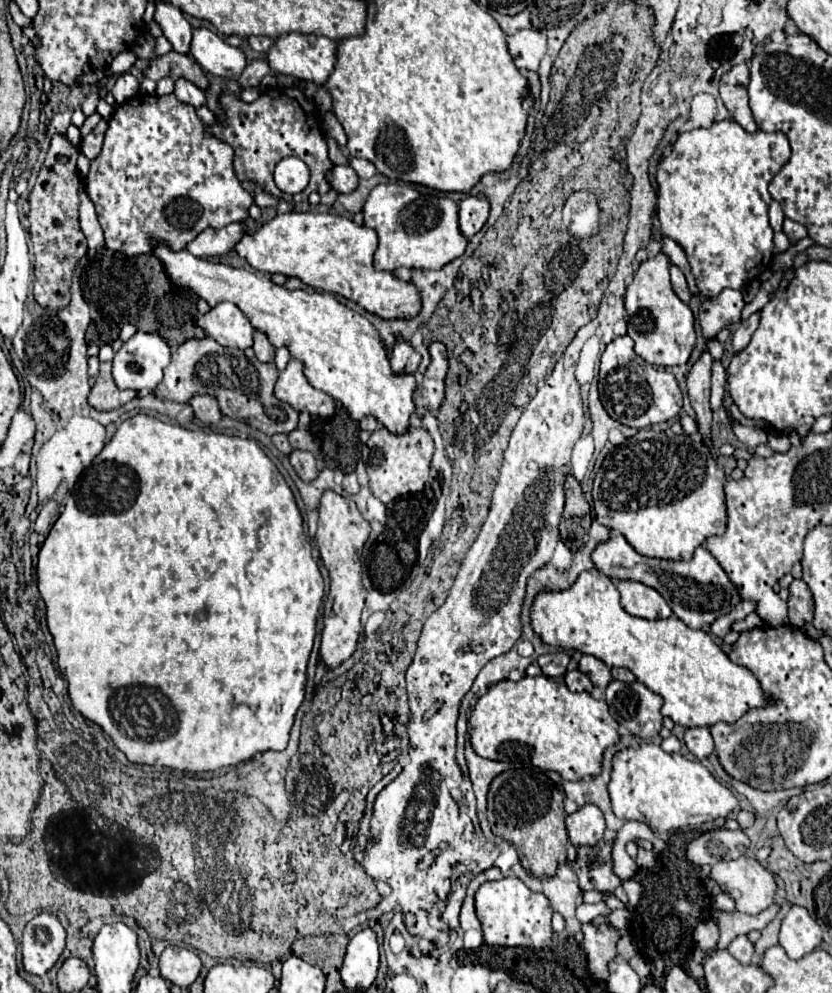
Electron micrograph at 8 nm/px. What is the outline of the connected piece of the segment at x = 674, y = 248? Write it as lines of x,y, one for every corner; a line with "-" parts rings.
661,237
661,243
663,243
663,253
665,253
665,255
671,259
671,263
677,265
677,267
683,271
683,275
687,277
687,283
689,283
691,293
699,293
697,287
695,287
695,279
693,279
693,275
691,275
691,267
689,267
689,261
687,261
687,255
685,255
683,247
681,247
677,241
673,241
671,237

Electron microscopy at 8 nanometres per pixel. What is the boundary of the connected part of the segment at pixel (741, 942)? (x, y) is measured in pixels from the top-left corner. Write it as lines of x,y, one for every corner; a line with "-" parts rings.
739,935
739,937
735,937
733,941
731,941
731,945
727,947
727,951
739,961
739,963
751,963
751,959
753,959
753,943
749,941
749,937
747,935

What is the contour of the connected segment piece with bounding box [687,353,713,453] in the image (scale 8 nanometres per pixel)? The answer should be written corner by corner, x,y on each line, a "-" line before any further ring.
705,353
693,367
687,377
687,389
689,389
689,399
691,405
697,413
697,423
699,431
703,435
703,441
713,453
711,441
709,441
709,423
711,423
711,407
709,407
709,381
711,381
711,355

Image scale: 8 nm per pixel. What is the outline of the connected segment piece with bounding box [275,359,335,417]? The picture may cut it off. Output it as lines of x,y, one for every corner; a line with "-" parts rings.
291,359
285,371
279,373
275,383
275,397
295,411
309,409
313,415
329,417
335,411
335,401
327,393
309,385
307,377
303,375
303,365
297,359

